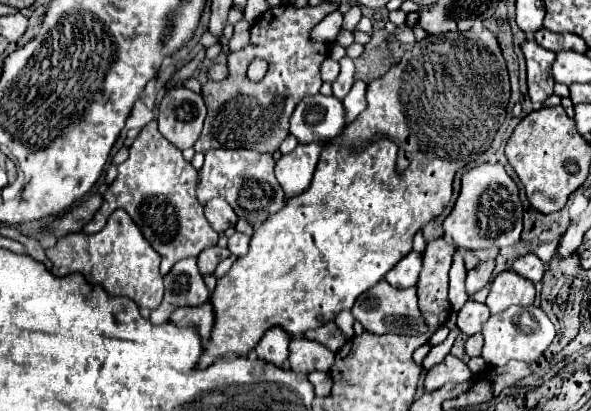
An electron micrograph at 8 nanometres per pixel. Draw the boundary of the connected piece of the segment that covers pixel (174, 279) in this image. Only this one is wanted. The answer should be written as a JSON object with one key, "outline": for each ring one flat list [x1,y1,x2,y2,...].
{"outline":[[196,258,176,262,164,276,164,288,166,294,162,304,150,314,150,322,154,324,164,324,168,316,180,306,202,306,210,298,210,292,196,266]]}

